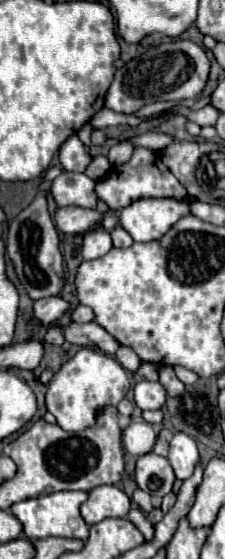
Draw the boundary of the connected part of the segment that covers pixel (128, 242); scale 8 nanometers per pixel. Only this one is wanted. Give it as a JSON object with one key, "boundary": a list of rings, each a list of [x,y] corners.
{"boundary":[[[116,224],[116,228],[112,230],[112,242],[114,242],[116,248],[128,248],[128,246],[132,246],[134,240],[120,224]]]}

